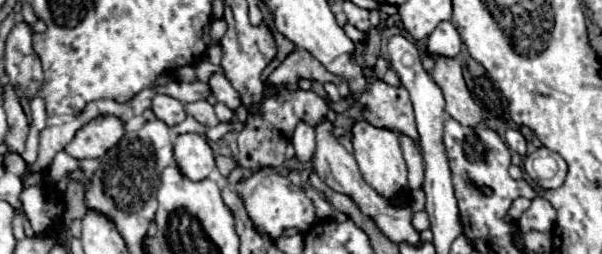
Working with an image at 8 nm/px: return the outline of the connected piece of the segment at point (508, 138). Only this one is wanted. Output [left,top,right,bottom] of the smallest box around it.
[505,129,527,157]

